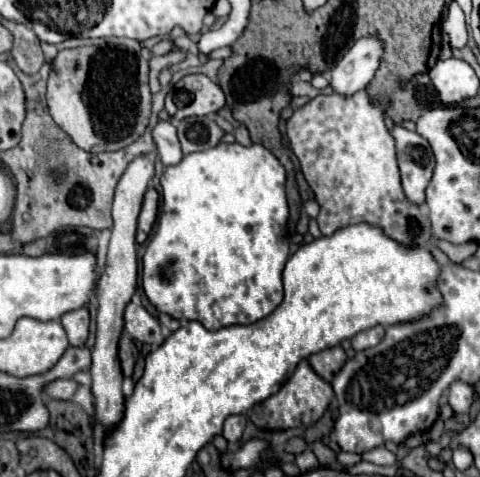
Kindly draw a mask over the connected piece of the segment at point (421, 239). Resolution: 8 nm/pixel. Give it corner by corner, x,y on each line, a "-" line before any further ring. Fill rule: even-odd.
367,90
353,96
319,94
297,108
287,120
287,136
299,158
305,180
321,206
317,224
323,236
347,224
375,224
405,246
425,246
431,240
429,218
411,204
401,188
395,160
395,140
385,126
389,102
373,100

